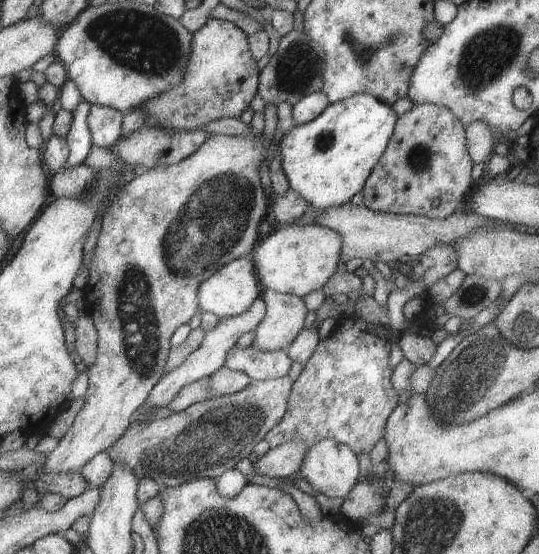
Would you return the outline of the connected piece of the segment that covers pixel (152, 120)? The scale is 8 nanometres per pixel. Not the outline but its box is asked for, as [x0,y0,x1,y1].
[139,19,258,132]

